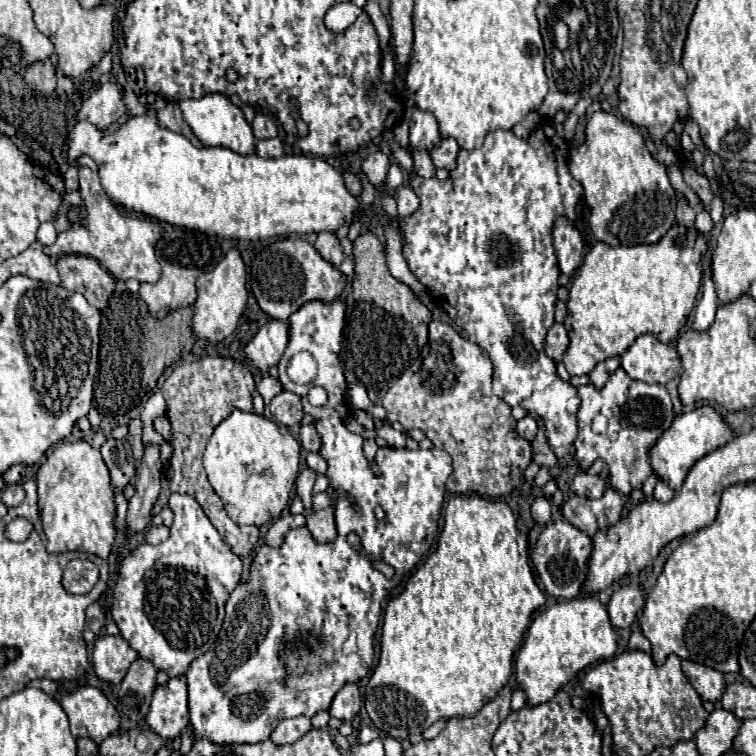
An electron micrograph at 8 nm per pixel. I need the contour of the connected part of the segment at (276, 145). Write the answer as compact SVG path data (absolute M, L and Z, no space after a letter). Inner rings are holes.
M268 138L256 142L256 154L262 158L280 158L284 154L284 144L280 138Z

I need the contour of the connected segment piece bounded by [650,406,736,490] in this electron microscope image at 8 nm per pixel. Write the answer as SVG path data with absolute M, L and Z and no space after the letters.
M712 406L694 408L690 412L676 416L672 426L662 434L662 438L658 438L656 446L650 450L652 468L654 468L654 472L658 474L660 480L668 482L668 486L672 486L672 490L678 490L682 486L688 470L694 466L696 460L700 460L704 454L724 446L734 436L736 434L728 426L728 422L720 416L718 410L714 410Z

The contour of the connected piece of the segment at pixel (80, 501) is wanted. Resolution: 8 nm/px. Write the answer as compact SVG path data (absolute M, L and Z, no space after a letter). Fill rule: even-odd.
M86 440L60 444L40 466L36 484L46 550L50 554L82 550L108 558L116 540L116 504L110 486L110 472L100 450L92 448Z

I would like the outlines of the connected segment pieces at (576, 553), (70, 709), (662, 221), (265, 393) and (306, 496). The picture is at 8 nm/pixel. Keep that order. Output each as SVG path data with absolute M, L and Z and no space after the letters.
M560 520L542 530L542 534L536 542L536 548L532 550L532 562L534 562L548 594L558 596L558 598L580 598L582 586L588 576L590 554L592 554L592 538L588 534L580 532L570 522Z
M80 686L74 692L64 694L58 702L68 714L70 730L76 738L88 736L100 744L120 728L120 716L116 708L98 688Z
M594 112L586 124L586 142L570 152L570 172L584 188L584 200L590 208L590 228L600 242L610 246L618 244L654 244L674 224L676 192L668 180L664 164L660 164L644 144L640 130L614 112Z
M264 374L262 382L258 384L258 392L262 394L264 402L266 402L266 404L270 404L270 400L272 400L276 394L280 394L280 392L282 392L282 384L280 384L276 378L272 378L272 376Z
M304 468L302 472L300 472L300 476L298 476L298 480L296 480L296 492L298 492L298 496L302 498L302 502L304 502L304 512L306 514L310 514L312 512L312 486L314 486L314 478L316 478L316 472L314 470L310 470L310 468Z

